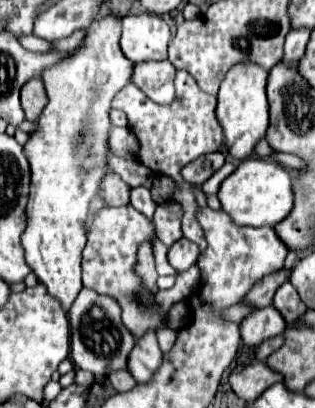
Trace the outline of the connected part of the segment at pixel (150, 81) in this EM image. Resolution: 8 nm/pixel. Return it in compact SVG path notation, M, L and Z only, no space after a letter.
M143 61L135 63L131 83L137 85L155 103L167 105L175 97L173 89L175 67L169 61Z

